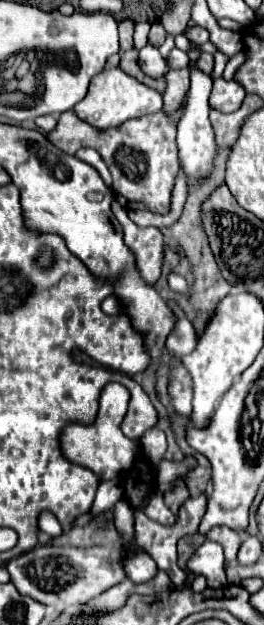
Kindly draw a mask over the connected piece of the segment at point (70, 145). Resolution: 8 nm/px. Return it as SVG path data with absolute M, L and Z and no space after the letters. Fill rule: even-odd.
M185 99L175 113L165 113L165 109L161 109L159 113L125 121L123 125L107 131L85 125L85 121L81 121L75 111L69 109L67 113L61 113L57 127L47 133L47 139L69 155L73 155L81 147L95 147L113 175L113 191L123 195L129 205L137 205L153 213L167 213L171 205L173 185L179 175L175 131L177 121L183 115L183 105Z

